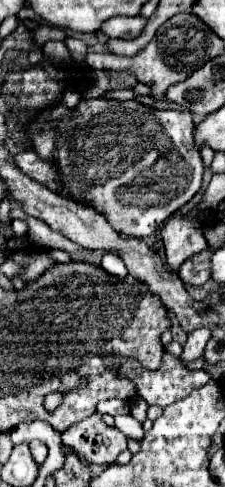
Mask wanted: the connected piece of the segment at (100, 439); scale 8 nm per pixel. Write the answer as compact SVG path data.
M94 414L74 424L62 434L62 444L74 448L88 464L114 464L118 454L126 450L128 438L102 422L100 414Z

